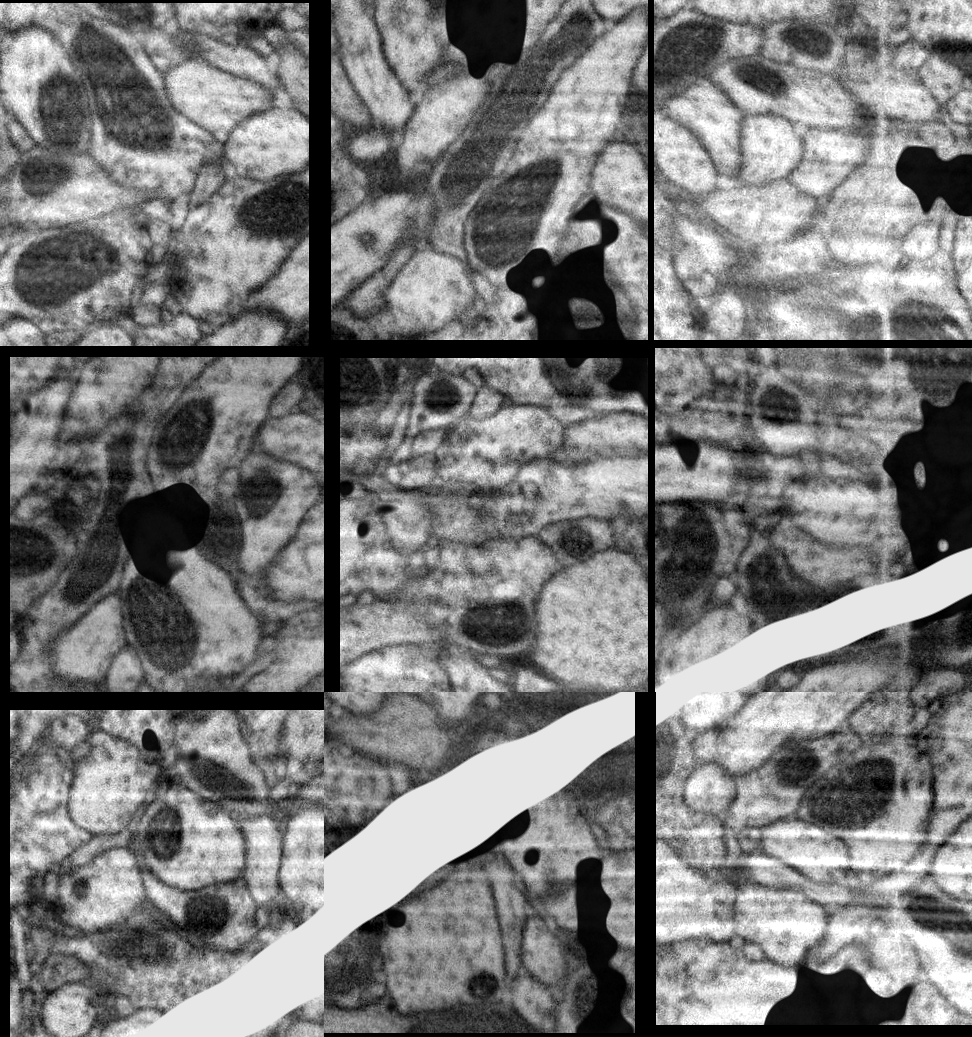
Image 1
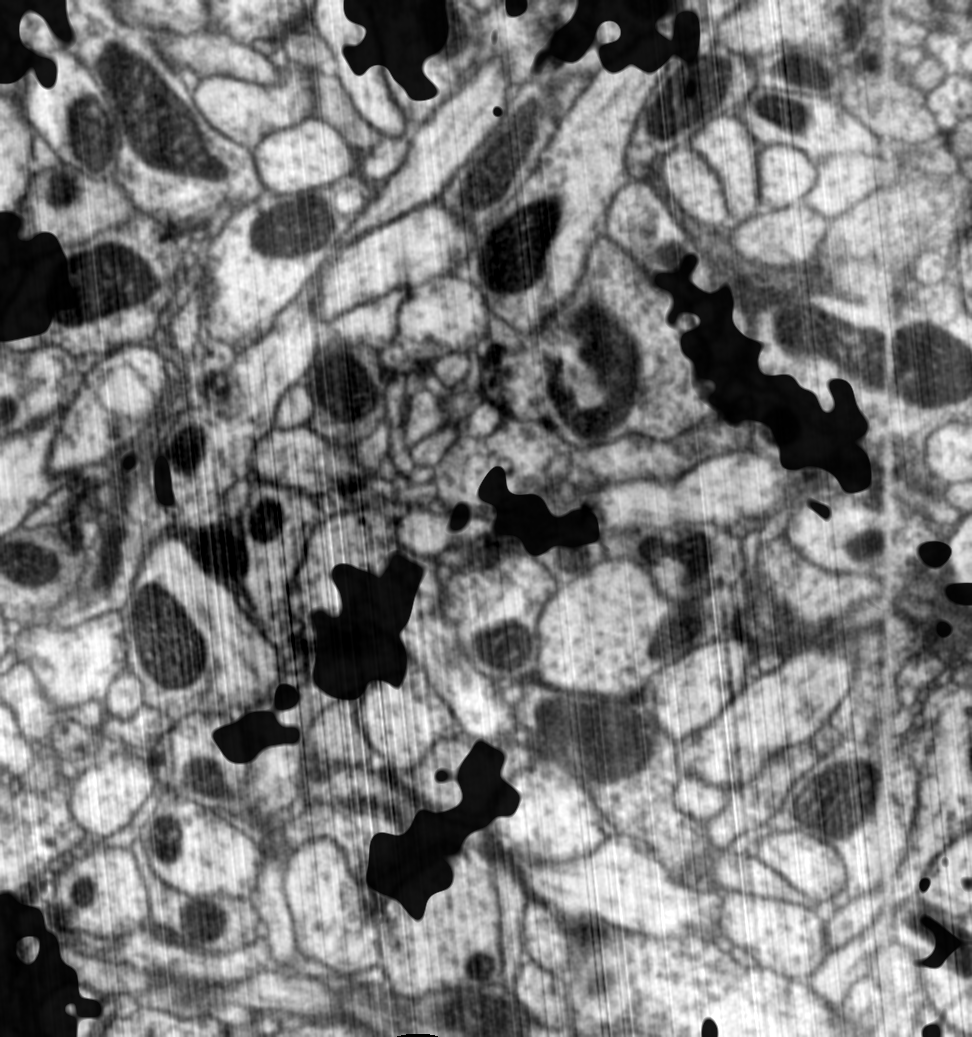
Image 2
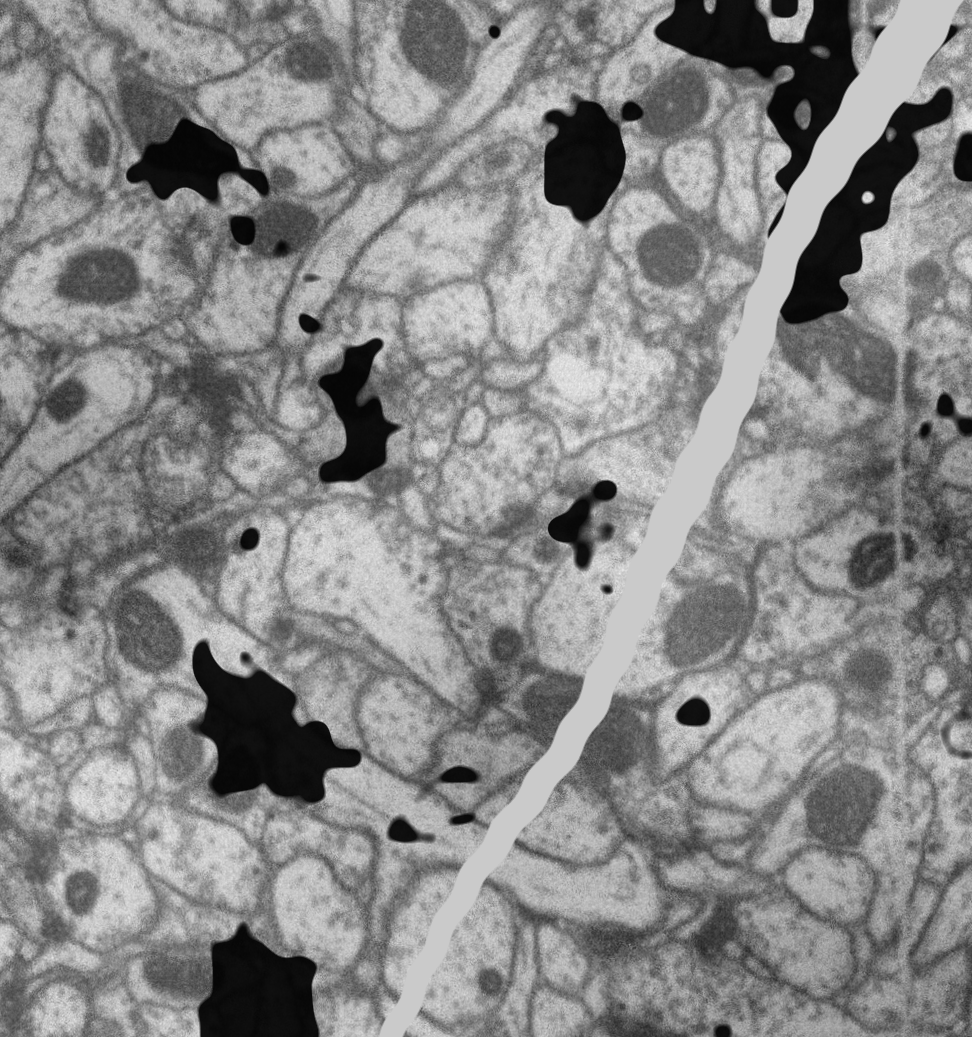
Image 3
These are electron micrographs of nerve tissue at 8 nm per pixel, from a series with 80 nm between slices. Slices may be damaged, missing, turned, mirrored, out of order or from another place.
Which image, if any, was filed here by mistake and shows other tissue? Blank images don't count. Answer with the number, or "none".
none

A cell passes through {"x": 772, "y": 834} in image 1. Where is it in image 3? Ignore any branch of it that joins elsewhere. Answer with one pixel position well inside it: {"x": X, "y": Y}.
{"x": 837, "y": 887}

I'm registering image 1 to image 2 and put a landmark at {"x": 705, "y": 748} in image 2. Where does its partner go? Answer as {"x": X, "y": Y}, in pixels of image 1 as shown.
{"x": 720, "y": 750}

